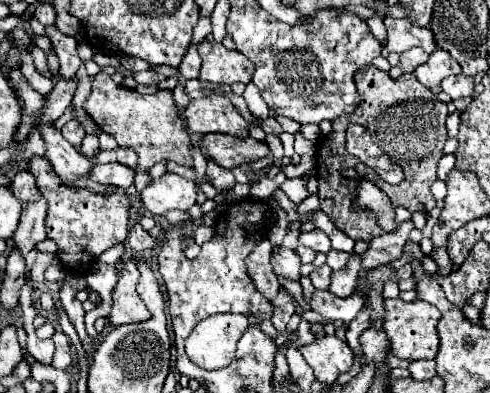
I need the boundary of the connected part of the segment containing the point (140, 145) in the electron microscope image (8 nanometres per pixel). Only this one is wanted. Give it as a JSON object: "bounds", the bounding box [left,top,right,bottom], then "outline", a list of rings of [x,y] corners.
{"bounds":[86,72,194,193],"outline":[[[100,72],[92,80],[92,92],[86,100],[86,114],[100,130],[114,136],[120,146],[128,146],[138,154],[138,170],[134,177],[138,193],[150,184],[148,170],[160,160],[174,160],[182,166],[194,166],[190,156],[190,134],[184,128],[170,90],[158,90],[154,96],[142,96],[136,90],[114,84],[110,74]]]}

